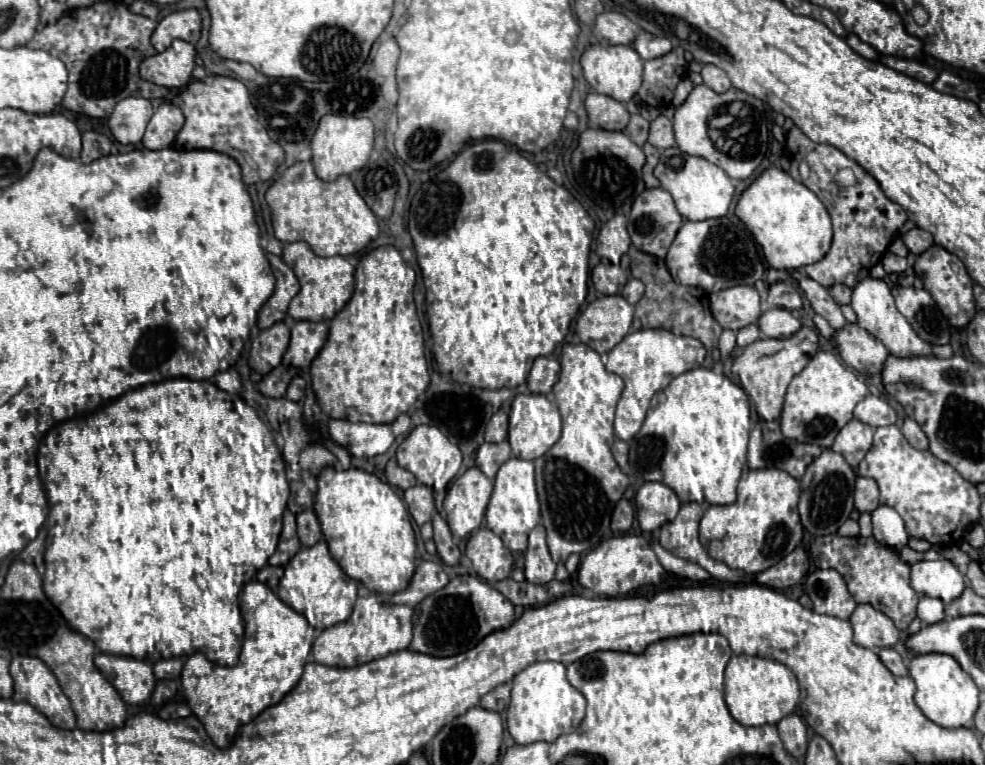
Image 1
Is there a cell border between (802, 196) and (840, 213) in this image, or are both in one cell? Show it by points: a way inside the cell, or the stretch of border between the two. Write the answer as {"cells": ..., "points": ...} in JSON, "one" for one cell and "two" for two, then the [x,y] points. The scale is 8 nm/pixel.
{"cells":"two","points":[[800,270],[803,266],[808,266],[821,260],[829,251],[833,239],[831,219],[825,205],[814,192],[811,192],[801,182]]}

